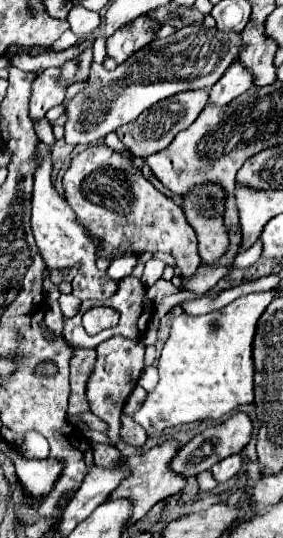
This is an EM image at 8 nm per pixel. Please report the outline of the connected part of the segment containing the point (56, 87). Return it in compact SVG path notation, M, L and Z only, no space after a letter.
M50 67L40 73L40 83L34 83L32 95L32 119L40 121L46 117L46 111L60 105L66 95L66 85L60 83L60 67Z

